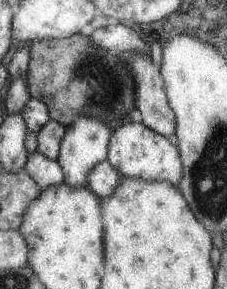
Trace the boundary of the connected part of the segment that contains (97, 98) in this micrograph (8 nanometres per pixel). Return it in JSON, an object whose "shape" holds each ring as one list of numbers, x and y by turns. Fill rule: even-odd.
{"shape":[[79,33,60,39,41,39,28,46,29,60,24,79,31,97,42,100,49,119,66,128,77,117,93,117,99,122,123,120,135,108,135,80,123,58,96,47]]}

